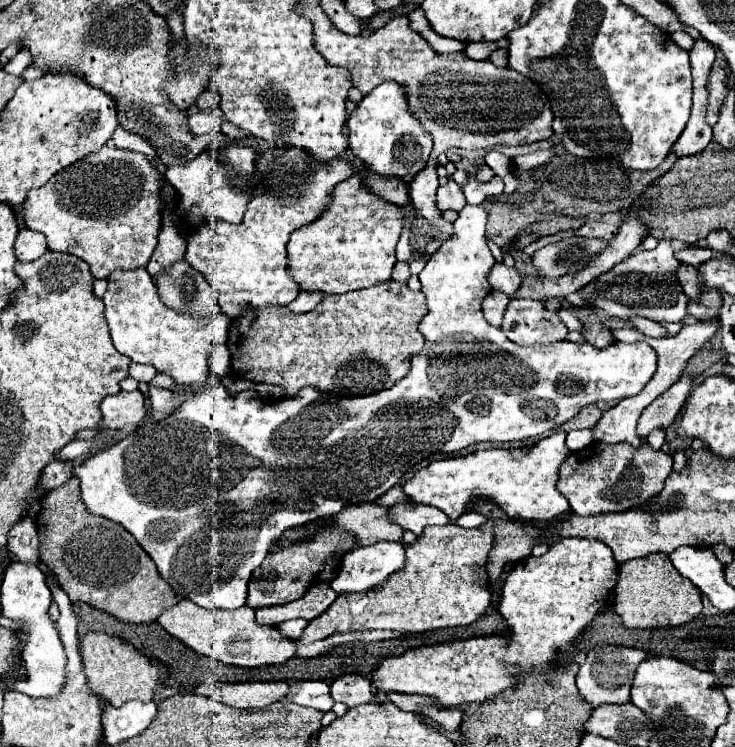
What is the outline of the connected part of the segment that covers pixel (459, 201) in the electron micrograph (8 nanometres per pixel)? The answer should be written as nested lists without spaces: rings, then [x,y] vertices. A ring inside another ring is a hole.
[[[450,178],[444,186],[438,188],[438,208],[444,210],[456,210],[460,212],[466,206],[466,198],[462,194],[462,188]]]

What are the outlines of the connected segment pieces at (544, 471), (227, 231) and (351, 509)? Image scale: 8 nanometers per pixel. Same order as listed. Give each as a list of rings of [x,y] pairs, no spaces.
[[[566,432],[546,436],[530,452],[520,448],[514,450],[480,450],[460,458],[430,462],[424,470],[416,472],[402,488],[418,504],[432,505],[450,518],[458,518],[472,498],[490,498],[496,502],[512,520],[552,520],[554,516],[568,510],[568,500],[556,490],[558,464],[570,454],[564,444]]]
[[[268,148],[266,152],[258,154],[256,162],[254,162],[256,174],[258,174],[258,188],[252,196],[252,200],[248,202],[246,214],[242,218],[240,224],[230,224],[224,220],[216,220],[210,222],[206,226],[202,226],[200,230],[196,230],[194,234],[188,236],[188,250],[186,250],[186,262],[190,262],[190,266],[194,266],[198,272],[202,272],[208,282],[218,290],[220,294],[220,308],[226,316],[234,318],[240,316],[242,310],[254,306],[254,308],[262,308],[268,304],[290,304],[298,294],[300,294],[300,286],[294,282],[294,278],[288,272],[288,258],[286,258],[286,244],[288,238],[294,230],[314,222],[330,204],[332,198],[332,190],[336,188],[336,184],[348,180],[354,170],[350,168],[348,162],[334,158],[332,162],[320,162],[310,154],[304,154],[302,148]]]
[[[376,502],[346,506],[338,516],[332,518],[338,528],[354,532],[362,546],[376,544],[380,540],[402,542],[404,528],[390,520],[390,508],[380,506]]]

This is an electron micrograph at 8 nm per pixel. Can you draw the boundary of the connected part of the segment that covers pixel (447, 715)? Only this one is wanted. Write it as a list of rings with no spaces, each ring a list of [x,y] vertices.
[[[422,708],[422,712],[448,730],[458,730],[462,724],[462,712],[458,708]]]

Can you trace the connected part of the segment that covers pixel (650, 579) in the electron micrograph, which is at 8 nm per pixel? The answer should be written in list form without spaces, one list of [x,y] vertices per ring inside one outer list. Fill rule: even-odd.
[[[650,554],[620,564],[614,588],[614,610],[626,628],[680,626],[702,612],[702,592],[668,560],[668,554]]]

